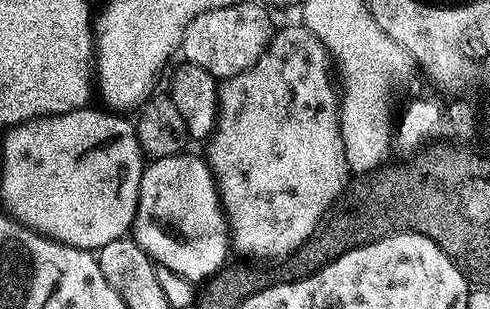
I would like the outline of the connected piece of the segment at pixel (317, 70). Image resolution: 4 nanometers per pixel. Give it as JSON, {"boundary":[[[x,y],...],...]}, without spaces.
{"boundary":[[[303,25],[284,27],[281,31],[279,28],[275,32],[274,41],[269,43],[267,51],[253,67],[238,73],[234,77],[223,80],[219,84],[216,101],[218,104],[216,126],[206,143],[206,146],[208,146],[206,162],[211,168],[212,178],[216,180],[220,206],[224,210],[224,218],[227,220],[227,227],[230,232],[231,250],[235,253],[237,251],[240,255],[249,255],[252,259],[280,259],[283,255],[295,256],[300,248],[316,235],[318,228],[325,222],[324,214],[331,209],[332,202],[343,191],[345,194],[346,188],[350,183],[350,178],[348,179],[350,170],[346,153],[344,152],[342,133],[340,132],[338,91],[334,86],[333,76],[330,74],[330,56],[328,51]]]}

